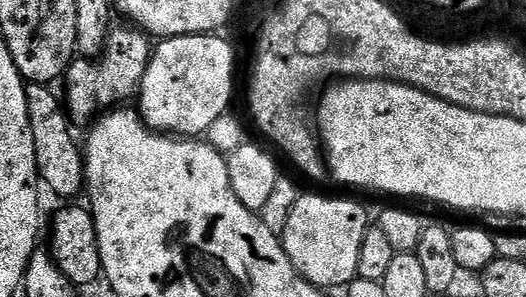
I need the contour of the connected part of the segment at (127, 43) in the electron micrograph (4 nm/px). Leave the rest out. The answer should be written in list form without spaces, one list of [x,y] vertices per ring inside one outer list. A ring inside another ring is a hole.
[[[131,26],[113,30],[108,37],[108,44],[104,47],[102,58],[97,61],[92,57],[77,57],[68,67],[68,74],[63,80],[63,102],[66,112],[73,124],[91,124],[101,114],[102,109],[109,105],[120,105],[123,99],[139,96],[140,86],[148,63],[152,60],[154,43],[143,31]],[[116,102],[116,103],[112,103]],[[107,103],[112,103],[108,104]],[[104,107],[104,108],[100,108]]]

